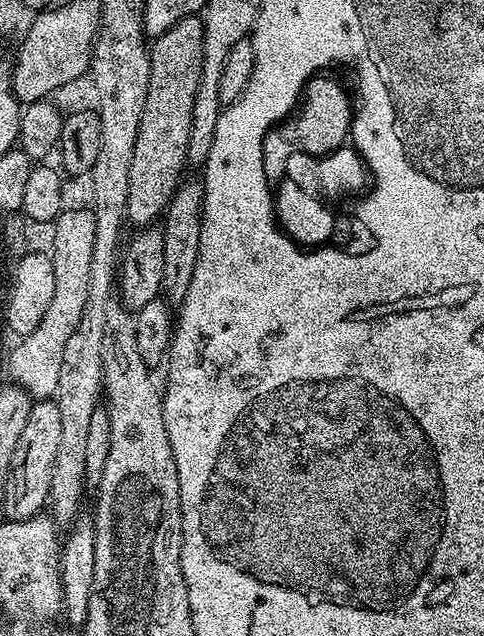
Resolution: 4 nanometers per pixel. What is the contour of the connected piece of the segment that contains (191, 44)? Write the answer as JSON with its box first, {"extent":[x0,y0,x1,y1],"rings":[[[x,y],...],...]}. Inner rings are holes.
{"extent":[125,17,205,228],"rings":[[[200,17],[184,18],[179,20],[167,32],[156,35],[149,46],[149,83],[147,84],[147,100],[143,104],[143,116],[139,124],[139,136],[135,136],[135,156],[131,156],[131,177],[127,183],[127,208],[125,209],[126,219],[130,223],[134,222],[134,227],[144,228],[150,224],[156,223],[164,215],[165,210],[169,207],[169,201],[173,199],[173,194],[177,191],[179,183],[182,181],[181,169],[186,169],[187,163],[187,144],[191,136],[191,108],[195,105],[195,88],[199,88],[199,76],[203,72],[203,32],[205,24]]]}

